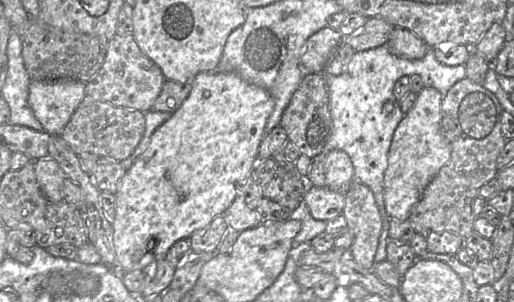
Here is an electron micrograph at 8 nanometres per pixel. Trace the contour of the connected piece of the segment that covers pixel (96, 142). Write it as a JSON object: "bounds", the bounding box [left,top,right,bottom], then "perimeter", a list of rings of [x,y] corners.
{"bounds":[60,95,145,162],"perimeter":[[[86,95],[72,114],[60,137],[76,155],[88,152],[121,162],[134,152],[144,131],[145,116],[143,112],[137,109],[113,106]]]}

